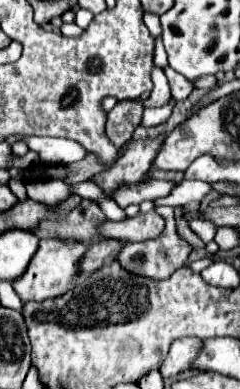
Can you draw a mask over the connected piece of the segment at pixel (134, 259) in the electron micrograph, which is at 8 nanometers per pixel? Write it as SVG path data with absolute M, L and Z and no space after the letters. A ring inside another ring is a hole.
M157 207L155 211L167 221L167 229L157 239L149 239L149 241L141 241L141 243L127 243L119 255L119 263L123 263L125 269L131 273L163 279L163 277L169 277L175 269L187 265L187 259L189 259L189 253L193 251L193 247L177 235L173 207Z

